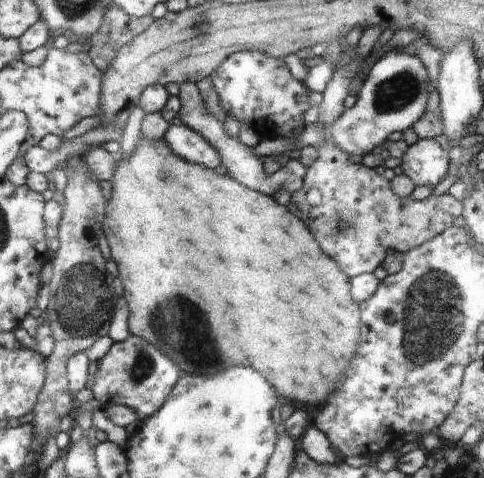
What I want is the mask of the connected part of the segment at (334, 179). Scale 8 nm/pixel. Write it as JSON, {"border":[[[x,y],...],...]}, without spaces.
{"border":[[[330,139],[321,143],[317,151],[318,158],[306,167],[302,187],[292,193],[288,207],[297,218],[309,222],[309,228],[313,230],[313,234],[317,234],[320,249],[337,264],[341,264],[341,270],[347,278],[374,272],[388,253],[404,253],[421,246],[453,226],[453,220],[462,215],[462,201],[458,201],[451,194],[430,195],[422,201],[413,199],[411,195],[403,198],[397,196],[391,188],[390,181],[382,174],[363,164],[351,164],[348,160],[349,155],[331,143]]]}

